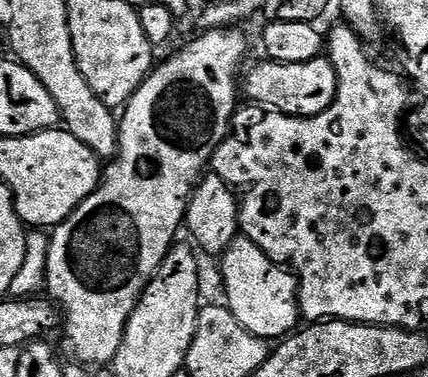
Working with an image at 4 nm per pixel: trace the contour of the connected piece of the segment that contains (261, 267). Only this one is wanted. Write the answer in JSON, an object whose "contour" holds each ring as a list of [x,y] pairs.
{"contour":[[[238,236],[226,248],[219,262],[221,278],[225,281],[224,301],[247,332],[266,340],[280,340],[298,329],[302,316],[296,274],[272,262],[250,238],[244,236]]]}

